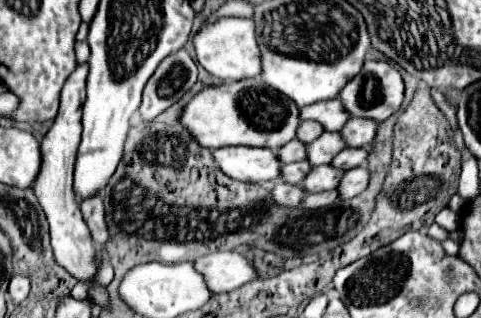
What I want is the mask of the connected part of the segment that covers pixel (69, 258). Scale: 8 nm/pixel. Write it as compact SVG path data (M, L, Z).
M77 64L77 68L65 80L59 96L59 112L55 116L51 130L41 140L41 170L33 182L35 196L51 226L51 246L55 252L55 260L79 280L93 278L93 274L97 272L93 240L73 192L73 168L77 148L81 142L81 110L85 102L85 78L87 78L87 64Z

